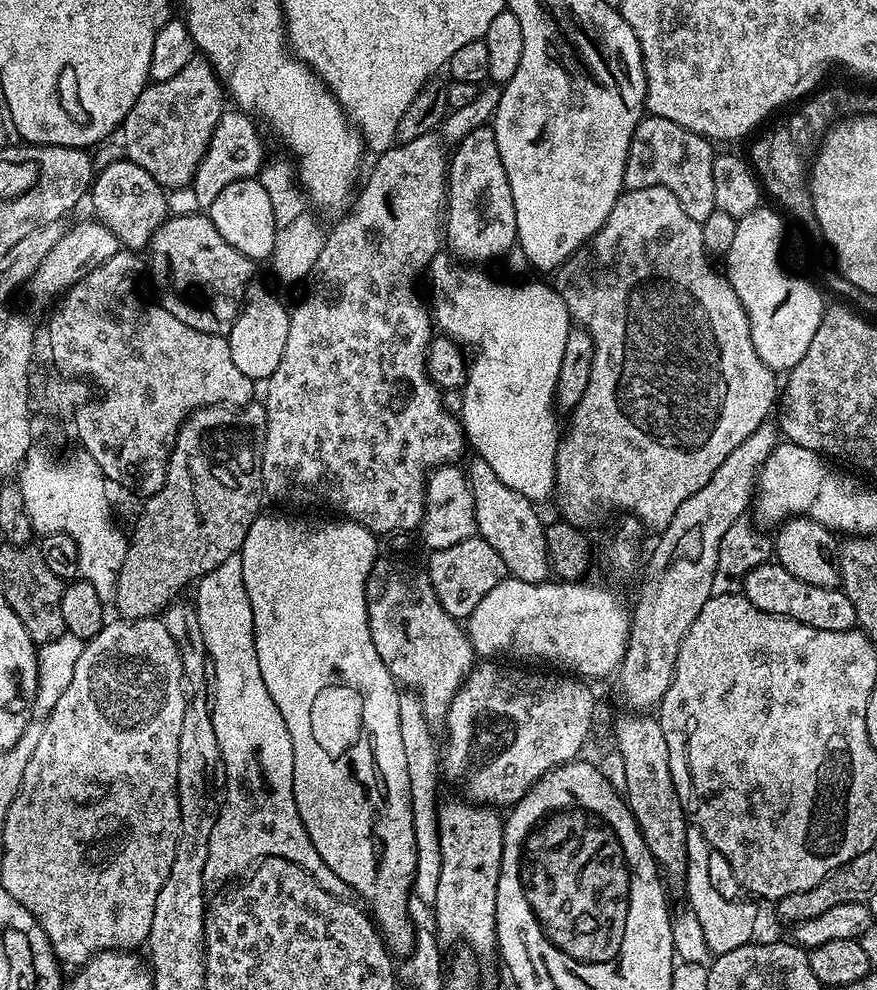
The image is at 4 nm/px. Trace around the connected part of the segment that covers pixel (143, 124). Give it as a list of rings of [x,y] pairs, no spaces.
[[[193,58],[174,78],[157,80],[142,90],[122,125],[123,151],[127,159],[153,176],[161,188],[187,189],[204,160],[214,126],[218,126],[218,118],[225,111],[226,92],[220,77],[207,60]]]

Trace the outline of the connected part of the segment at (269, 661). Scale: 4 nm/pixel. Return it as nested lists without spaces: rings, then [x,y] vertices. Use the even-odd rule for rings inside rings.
[[[267,512],[257,516],[250,526],[238,554],[242,558],[242,582],[250,598],[250,610],[254,614],[254,646],[258,650],[258,670],[262,670],[262,682],[266,682],[266,690],[270,690],[270,698],[274,698],[274,706],[278,706],[286,722],[286,730],[290,730],[290,742],[294,746],[294,802],[302,818],[302,826],[306,826],[306,834],[310,834],[310,842],[314,842],[314,850],[322,854],[322,862],[326,862],[326,866],[330,866],[330,870],[334,870],[334,874],[338,874],[338,878],[346,882],[349,890],[357,892],[368,903],[367,911],[389,953],[404,958],[415,946],[415,928],[408,913],[408,901],[415,882],[416,846],[410,776],[407,774],[406,755],[402,750],[398,724],[401,693],[398,691],[396,679],[392,677],[382,658],[378,658],[378,650],[374,650],[374,638],[370,638],[366,582],[378,559],[378,536],[366,526],[347,518],[307,520],[304,516],[279,516],[276,512]]]

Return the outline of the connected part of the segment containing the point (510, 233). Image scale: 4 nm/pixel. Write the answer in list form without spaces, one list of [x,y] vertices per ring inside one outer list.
[[[491,126],[483,128],[475,128],[470,130],[470,134],[466,134],[466,138],[462,138],[455,145],[456,153],[451,153],[448,162],[448,194],[446,197],[446,244],[453,248],[451,251],[455,253],[461,261],[464,262],[480,262],[476,260],[492,260],[495,256],[503,257],[517,243],[516,239],[516,215],[514,214],[514,198],[510,194],[510,182],[506,178],[506,170],[502,166],[502,154],[498,154],[498,142],[496,141],[496,131]]]

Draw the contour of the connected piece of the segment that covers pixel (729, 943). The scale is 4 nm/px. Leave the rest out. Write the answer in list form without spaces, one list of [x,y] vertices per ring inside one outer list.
[[[689,827],[686,834],[686,858],[688,869],[684,875],[682,886],[688,890],[687,907],[696,915],[702,926],[702,934],[706,937],[706,946],[710,946],[713,957],[726,954],[730,950],[738,950],[738,946],[749,943],[756,932],[756,908],[748,900],[731,900],[716,889],[712,881],[712,847],[706,842],[702,830]]]

